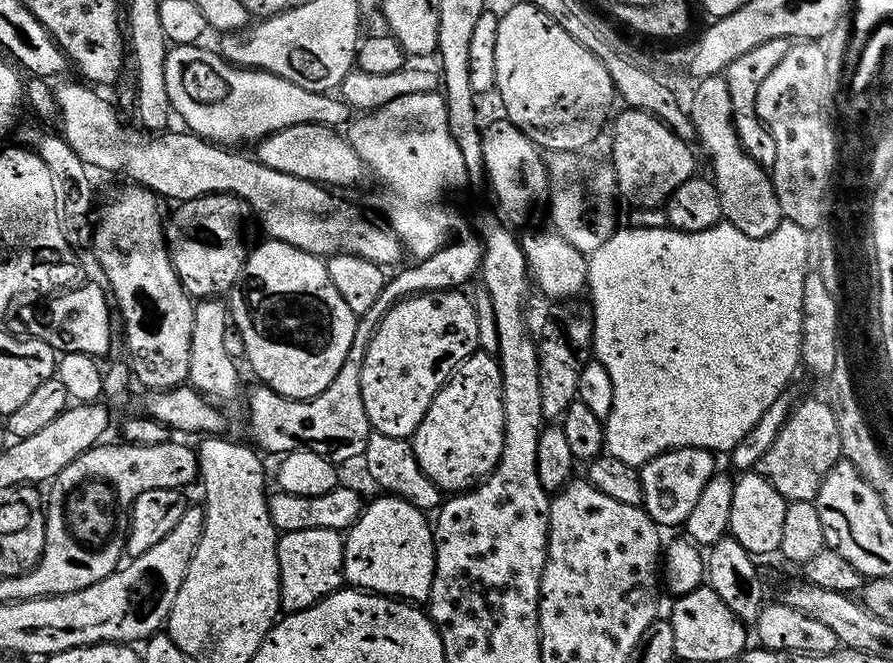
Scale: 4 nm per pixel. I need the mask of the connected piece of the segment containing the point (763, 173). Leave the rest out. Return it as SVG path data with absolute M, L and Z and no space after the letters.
M723 75L699 80L691 118L696 128L695 139L700 140L709 162L712 163L710 176L720 195L723 219L750 238L762 238L770 234L782 219L776 191L771 175L762 166L758 166L758 162L754 162L754 158L750 158L750 154L746 154L740 145L736 126L732 121L730 86Z

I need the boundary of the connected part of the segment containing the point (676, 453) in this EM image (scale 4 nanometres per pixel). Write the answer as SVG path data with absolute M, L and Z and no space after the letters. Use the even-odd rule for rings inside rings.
M672 448L641 464L643 509L657 526L665 529L683 525L684 520L694 510L698 497L706 482L717 475L717 457L707 448ZM665 524L665 525L664 525Z

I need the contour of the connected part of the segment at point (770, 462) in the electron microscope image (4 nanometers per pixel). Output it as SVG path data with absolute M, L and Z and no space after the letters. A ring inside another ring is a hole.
M827 399L804 400L793 407L784 420L782 430L774 438L774 442L761 458L758 471L765 476L789 502L793 500L815 501L818 486L822 486L822 478L842 459L840 451L840 435L838 434L838 418L834 418L834 410Z

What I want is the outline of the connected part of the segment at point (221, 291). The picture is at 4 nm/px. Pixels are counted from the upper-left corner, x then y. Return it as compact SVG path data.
M222 192L181 201L175 208L166 239L183 288L195 299L225 295L240 276L248 253L244 230L252 222L251 208L232 193Z

